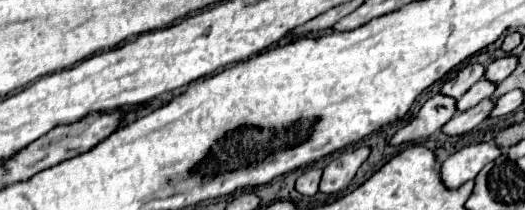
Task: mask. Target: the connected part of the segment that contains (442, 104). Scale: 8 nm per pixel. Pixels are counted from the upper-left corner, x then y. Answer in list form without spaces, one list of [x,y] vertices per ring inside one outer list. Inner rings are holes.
[[[437,93],[421,107],[421,111],[417,113],[417,117],[413,121],[409,121],[405,127],[401,127],[393,135],[391,145],[401,145],[401,143],[407,143],[413,139],[429,137],[435,131],[439,131],[449,119],[453,119],[455,113],[457,113],[457,99]]]

